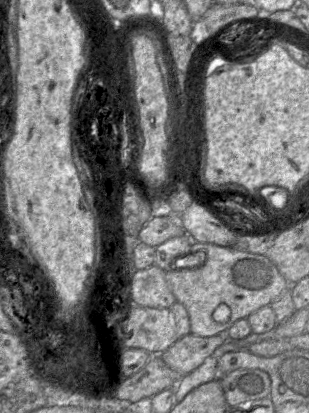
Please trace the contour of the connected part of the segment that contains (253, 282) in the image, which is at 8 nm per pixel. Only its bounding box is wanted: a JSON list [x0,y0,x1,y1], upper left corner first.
[165,242,291,335]

